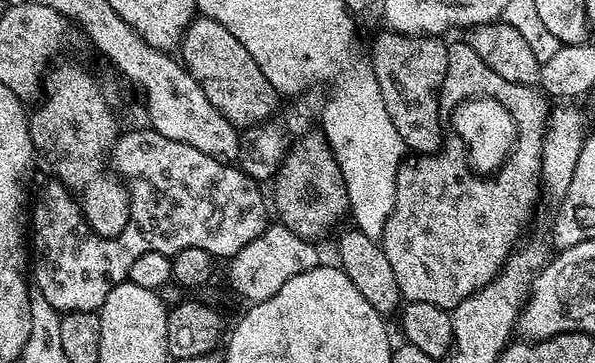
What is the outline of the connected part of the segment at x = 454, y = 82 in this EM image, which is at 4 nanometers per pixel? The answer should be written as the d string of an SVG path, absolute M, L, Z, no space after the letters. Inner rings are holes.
M450 41L448 47L447 76L443 76L441 85L442 107L453 108L468 98L482 96L507 104L516 126L513 149L500 170L492 176L479 176L473 190L469 190L469 186L461 186L465 194L473 194L474 197L473 202L461 202L461 210L453 210L453 218L461 218L461 222L449 222L457 238L441 242L445 226L433 226L433 230L401 230L401 202L395 200L379 241L391 269L395 271L395 281L399 283L399 292L405 302L435 304L452 312L505 267L537 206L537 197L542 197L541 149L545 143L551 106L541 100L533 102L534 87L503 80L484 63L468 41ZM469 214L477 214L477 218L473 218L477 226L469 222ZM437 250L445 250L445 254L437 254Z

